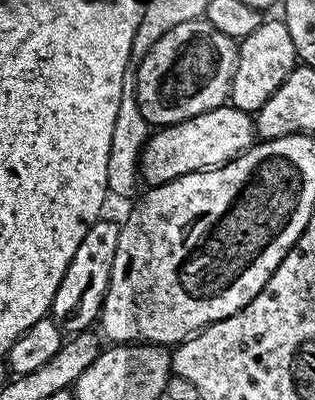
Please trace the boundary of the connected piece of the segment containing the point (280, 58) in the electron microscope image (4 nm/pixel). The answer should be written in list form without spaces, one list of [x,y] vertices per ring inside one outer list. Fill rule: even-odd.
[[[276,17],[269,21],[261,21],[258,29],[250,33],[250,37],[239,40],[236,48],[236,68],[232,74],[232,84],[228,90],[231,106],[240,111],[255,113],[270,101],[274,89],[286,81],[292,68],[297,66],[298,52],[296,42],[292,39],[292,27],[283,18]]]

